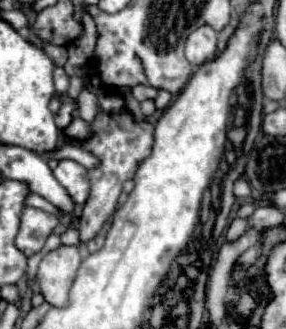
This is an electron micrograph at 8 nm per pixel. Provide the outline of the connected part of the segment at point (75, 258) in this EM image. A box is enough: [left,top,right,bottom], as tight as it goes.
[37,245,83,307]

